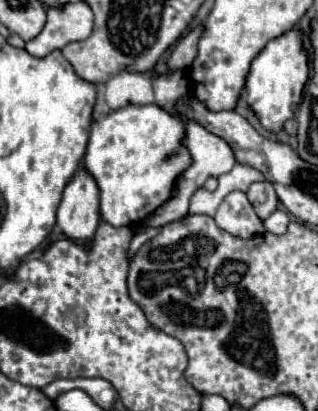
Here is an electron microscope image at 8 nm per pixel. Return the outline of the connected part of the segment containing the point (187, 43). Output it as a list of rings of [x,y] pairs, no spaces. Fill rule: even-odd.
[[[203,25],[197,29],[191,29],[185,37],[181,37],[169,57],[169,69],[183,69],[189,67],[189,63],[193,63],[193,59],[197,57],[197,43],[203,35]]]

